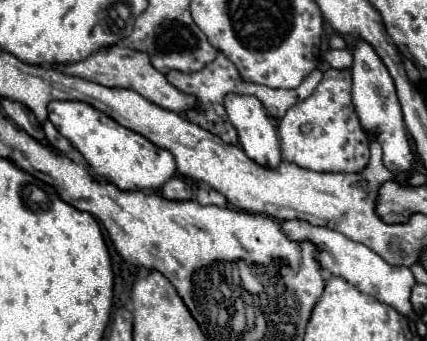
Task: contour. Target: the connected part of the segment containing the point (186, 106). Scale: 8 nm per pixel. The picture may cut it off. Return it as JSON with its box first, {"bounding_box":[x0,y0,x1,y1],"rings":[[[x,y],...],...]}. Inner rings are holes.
{"bounding_box":[60,47,198,113],"rings":[[[110,47],[110,49],[102,49],[102,51],[96,51],[94,55],[90,55],[88,59],[80,61],[80,63],[74,63],[74,65],[60,65],[62,71],[70,73],[70,75],[76,75],[76,77],[82,77],[86,81],[92,81],[92,83],[98,83],[98,85],[104,85],[104,87],[110,87],[110,89],[132,89],[136,93],[140,93],[144,99],[148,99],[150,103],[162,107],[162,109],[168,109],[168,111],[174,111],[174,113],[186,113],[186,111],[192,111],[196,109],[198,101],[194,95],[190,93],[184,93],[180,89],[176,89],[174,85],[170,85],[166,81],[166,77],[156,71],[150,63],[150,57],[142,51],[134,51],[134,49],[128,49],[128,47]]]}

